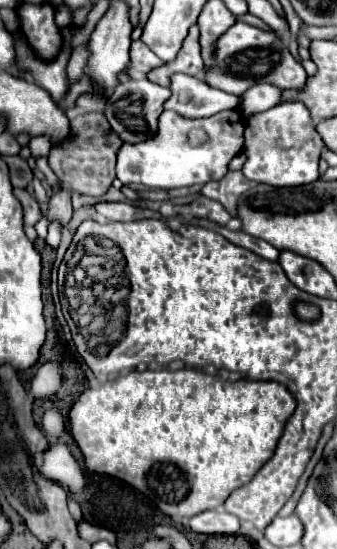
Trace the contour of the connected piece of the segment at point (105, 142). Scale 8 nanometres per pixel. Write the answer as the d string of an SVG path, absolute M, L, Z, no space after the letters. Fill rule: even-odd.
M102 111L78 115L70 121L70 127L74 131L74 137L68 139L66 145L52 147L48 155L48 165L60 181L60 189L50 197L48 219L50 221L60 219L62 225L66 225L72 217L72 205L70 205L72 193L78 191L80 195L102 197L112 187L112 181L116 179L116 171L114 171L116 155L118 155L118 149L122 147L122 139L110 129Z

